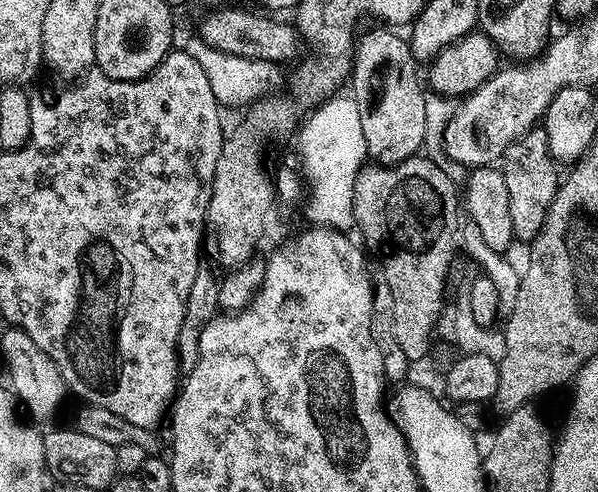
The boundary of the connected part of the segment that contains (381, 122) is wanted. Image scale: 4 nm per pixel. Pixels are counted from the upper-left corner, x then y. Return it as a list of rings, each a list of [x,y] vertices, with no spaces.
[[[370,26],[374,27],[368,28],[363,35],[361,32],[354,44],[354,66],[348,87],[351,87],[356,109],[360,109],[367,156],[375,164],[391,167],[423,150],[427,92],[423,76],[422,79],[418,76],[419,60],[415,59],[409,42],[403,36],[401,39],[393,26]]]

